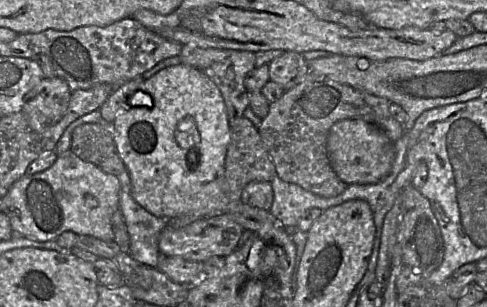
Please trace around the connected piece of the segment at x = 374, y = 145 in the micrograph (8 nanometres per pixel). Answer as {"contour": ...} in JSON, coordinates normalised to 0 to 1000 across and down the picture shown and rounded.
{"contour":[[[706,388],[678,420],[671,453],[678,534],[692,573],[713,603],[772,599],[803,560],[811,515],[807,463],[786,423],[743,388]]]}

